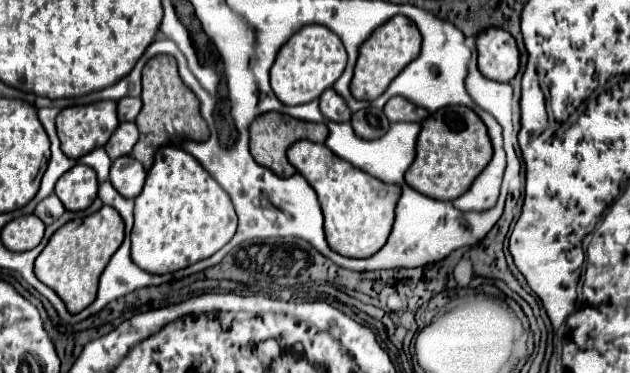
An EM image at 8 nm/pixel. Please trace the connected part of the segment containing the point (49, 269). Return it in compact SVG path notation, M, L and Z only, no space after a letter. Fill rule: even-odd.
M104 205L100 211L92 215L68 221L64 227L60 227L50 237L44 251L38 255L34 273L44 285L52 287L52 291L60 295L70 313L80 313L96 299L98 279L106 269L110 257L120 247L122 239L124 239L124 221L120 219L116 209Z

